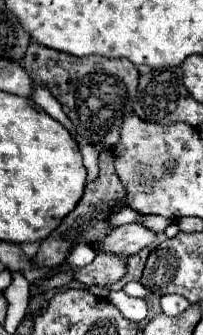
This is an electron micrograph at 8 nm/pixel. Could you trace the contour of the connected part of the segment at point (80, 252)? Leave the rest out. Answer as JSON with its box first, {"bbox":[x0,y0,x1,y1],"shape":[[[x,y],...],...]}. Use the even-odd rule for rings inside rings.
{"bbox":[66,246,94,266],"shape":[[[76,246],[72,252],[70,252],[70,258],[66,260],[66,264],[70,266],[86,266],[94,260],[94,250],[90,246]]]}

